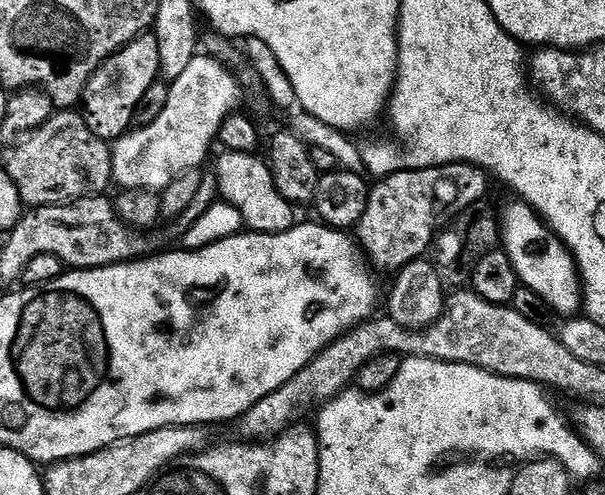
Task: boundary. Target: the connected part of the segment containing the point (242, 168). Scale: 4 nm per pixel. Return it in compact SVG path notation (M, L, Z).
M227 149L221 153L223 155L218 159L218 175L216 174L218 194L223 202L238 210L247 230L259 235L275 235L295 226L295 208L290 200L279 193L274 171L263 160L261 163L257 154Z

